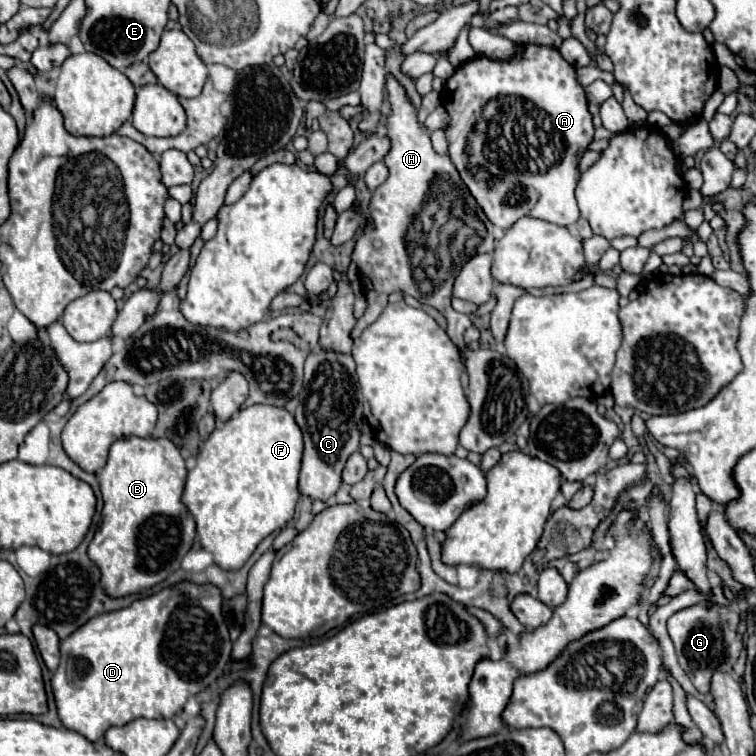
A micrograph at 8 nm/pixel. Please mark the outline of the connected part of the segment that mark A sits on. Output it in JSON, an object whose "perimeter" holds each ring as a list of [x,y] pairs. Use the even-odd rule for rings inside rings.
{"perimeter":[[[528,43],[528,45],[522,45],[522,49],[520,49],[514,57],[510,57],[508,61],[484,59],[484,57],[476,57],[476,59],[468,61],[466,65],[458,67],[458,69],[454,71],[454,75],[446,81],[444,91],[442,91],[442,105],[444,105],[444,109],[446,109],[448,115],[450,115],[450,125],[446,127],[448,155],[450,155],[452,163],[456,165],[456,169],[458,169],[458,173],[460,173],[460,179],[462,179],[462,181],[466,183],[466,187],[470,189],[472,197],[476,199],[476,203],[484,209],[486,217],[488,217],[496,227],[508,229],[512,223],[516,223],[516,221],[518,221],[520,217],[524,217],[524,215],[538,217],[538,219],[544,219],[544,221],[550,221],[550,223],[556,223],[556,225],[564,225],[564,227],[576,223],[576,219],[580,217],[578,205],[576,205],[576,199],[574,199],[574,187],[576,187],[578,175],[580,175],[580,171],[578,171],[576,167],[578,167],[578,159],[580,159],[582,151],[588,147],[588,143],[590,143],[592,137],[594,137],[594,125],[592,125],[592,113],[588,111],[588,101],[586,101],[586,97],[584,97],[584,89],[582,89],[582,85],[580,85],[578,79],[576,79],[576,67],[570,65],[570,63],[560,55],[560,51],[558,51],[556,47],[530,45],[530,43]],[[478,115],[480,115],[480,119],[482,119],[482,115],[484,115],[484,121],[494,121],[494,141],[488,143],[488,145],[490,145],[488,151],[486,151],[486,149],[480,151],[480,153],[484,153],[484,157],[478,157],[478,159],[474,161],[474,157],[472,157],[470,153],[466,153],[466,135],[468,135],[468,145],[470,145],[470,137],[472,137],[470,127],[474,127],[474,123],[480,121]]]}

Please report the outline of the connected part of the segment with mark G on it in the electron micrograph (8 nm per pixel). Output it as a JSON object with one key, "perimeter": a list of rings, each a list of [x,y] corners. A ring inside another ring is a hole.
{"perimeter":[[[706,601],[706,603],[698,603],[682,611],[676,611],[668,619],[668,633],[674,641],[678,661],[700,693],[710,693],[710,679],[714,675],[714,667],[718,667],[718,663],[724,661],[724,653],[726,653],[724,629],[728,627],[728,623],[722,619],[720,609],[722,607],[718,603]]]}

